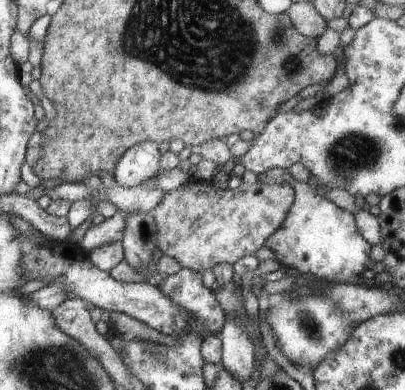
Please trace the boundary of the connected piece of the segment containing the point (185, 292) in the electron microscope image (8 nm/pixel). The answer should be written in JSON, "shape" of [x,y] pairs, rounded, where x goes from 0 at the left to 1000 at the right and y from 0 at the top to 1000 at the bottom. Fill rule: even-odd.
{"shape":[[[447,685],[440,697],[427,705],[415,705],[410,718],[388,733],[415,764],[422,764],[440,785],[462,795],[481,823],[494,823],[501,838],[519,849],[521,856],[533,856],[556,831],[558,810],[526,746],[504,736],[496,721],[496,703],[489,695]]]}

